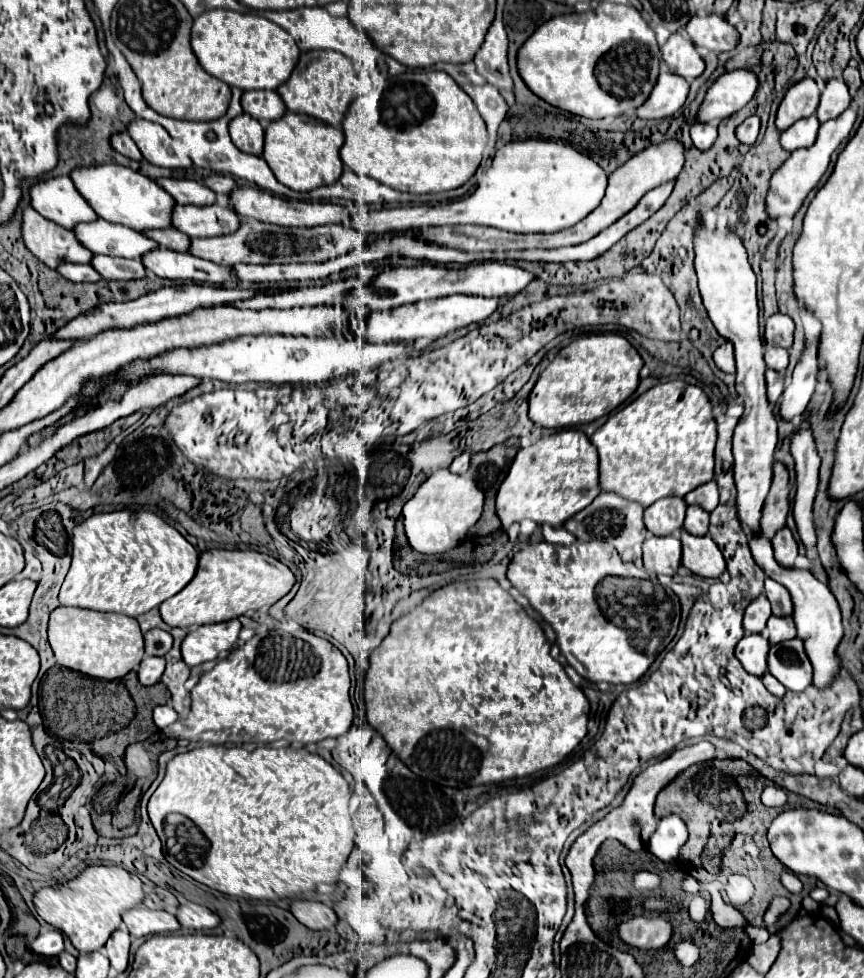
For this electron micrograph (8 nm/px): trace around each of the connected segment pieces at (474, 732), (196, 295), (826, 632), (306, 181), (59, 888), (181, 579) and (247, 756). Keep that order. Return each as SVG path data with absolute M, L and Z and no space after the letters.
M467 579L453 581L437 591L433 591L419 607L411 613L403 615L391 625L389 635L383 643L373 651L371 665L365 677L365 705L367 705L367 721L373 729L377 729L393 753L419 777L431 779L435 783L443 783L445 787L463 787L463 785L487 785L499 783L513 777L525 777L535 771L543 771L559 765L587 735L589 721L589 701L585 693L573 685L567 677L563 665L559 665L551 657L551 645L541 629L541 625L527 615L527 611L507 593L505 587L499 587L495 579Z
M181 285L181 287L163 287L159 291L153 291L149 295L143 295L139 299L133 301L125 301L125 303L103 303L87 313L81 313L79 317L75 317L73 321L69 321L65 327L61 327L55 337L57 339L89 339L95 337L101 331L107 329L121 329L121 327L135 327L139 323L147 323L147 321L159 321L165 317L175 317L175 315L183 315L189 313L193 309L199 307L215 307L215 305L223 305L223 303L231 303L237 299L247 299L253 297L255 291L245 291L245 289L223 289L223 287L209 287L209 285Z
M753 537L751 539L751 553L755 563L765 571L767 577L771 577L773 581L781 583L791 599L793 599L793 619L797 625L797 637L803 639L805 643L805 651L809 655L809 661L813 665L813 685L815 687L829 687L829 683L833 683L833 679L839 677L843 665L839 661L837 649L839 643L843 639L843 619L841 619L841 609L837 599L833 597L833 593L829 591L829 587L821 581L815 579L815 575L811 575L807 569L785 569L781 567L775 557L773 557L773 547L769 539L761 539L761 537Z
M285 113L281 119L271 121L265 129L263 157L269 163L275 177L293 191L313 191L321 185L335 183L341 177L343 163L339 149L343 145L343 131L325 123L305 123L297 113Z
M91 865L73 881L43 887L35 893L33 903L41 919L65 933L81 953L99 951L109 935L121 925L121 913L137 907L145 899L143 881L119 865Z
M151 511L97 513L73 529L71 569L61 585L61 605L139 617L177 595L197 571L197 549Z
M209 745L179 753L167 763L165 779L149 799L149 819L165 845L165 859L181 873L225 895L275 901L313 891L319 883L335 885L339 881L355 839L349 797L343 775L307 749L257 747L247 751Z

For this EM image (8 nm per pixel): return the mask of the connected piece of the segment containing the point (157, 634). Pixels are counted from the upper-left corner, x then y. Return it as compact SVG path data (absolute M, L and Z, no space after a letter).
M151 629L145 633L145 651L149 655L163 657L173 645L173 635L163 629Z

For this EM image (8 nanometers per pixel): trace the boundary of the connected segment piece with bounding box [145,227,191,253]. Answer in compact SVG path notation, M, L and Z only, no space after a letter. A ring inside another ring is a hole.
M161 229L161 231L145 231L147 237L155 239L163 249L173 249L173 251L189 251L189 243L191 239L187 235L181 235L181 231L177 229Z

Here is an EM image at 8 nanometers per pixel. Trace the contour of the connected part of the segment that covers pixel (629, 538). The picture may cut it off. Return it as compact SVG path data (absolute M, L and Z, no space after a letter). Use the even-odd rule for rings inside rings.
M601 493L597 495L597 499L585 507L583 511L579 511L577 515L573 515L565 525L563 525L569 533L573 533L579 541L595 541L595 539L603 539L607 543L611 543L619 553L623 553L623 549L639 545L645 541L645 523L643 523L643 507L639 503L627 501L623 497L619 497L617 493Z

